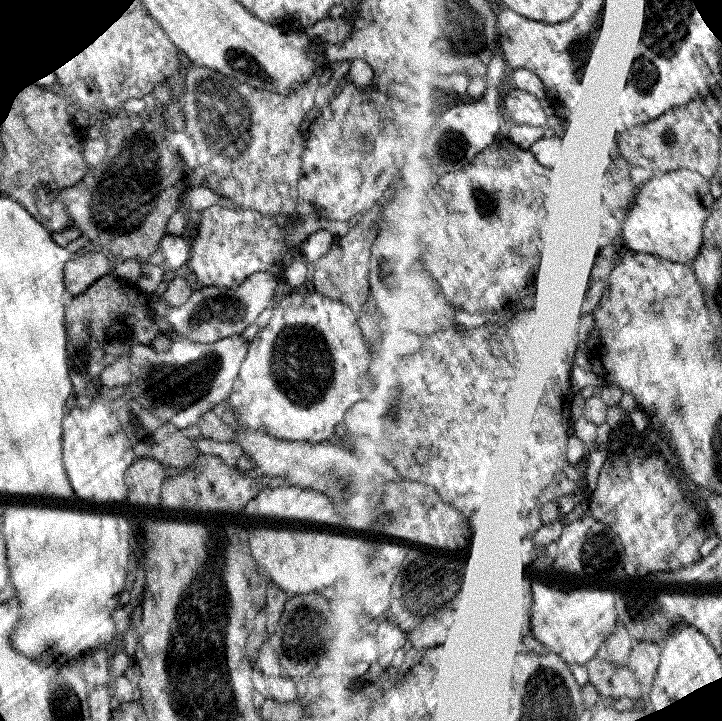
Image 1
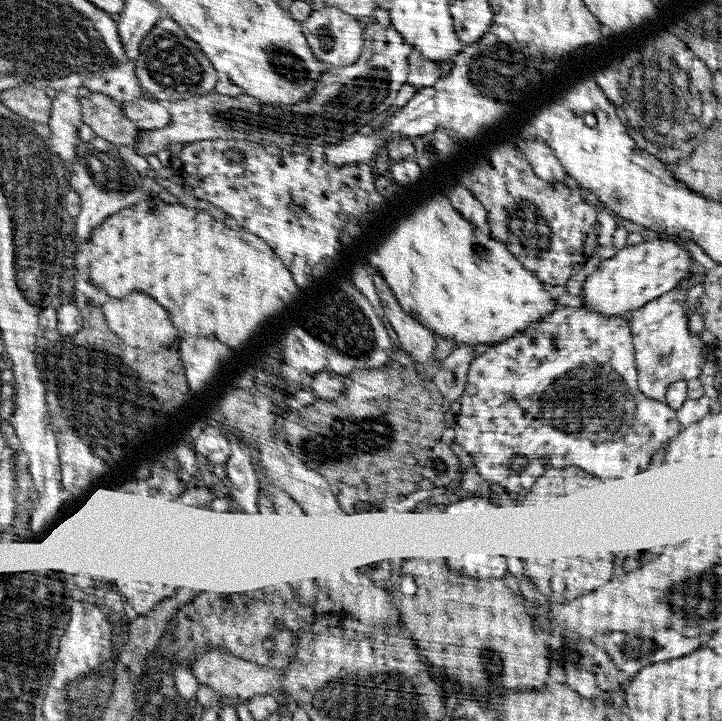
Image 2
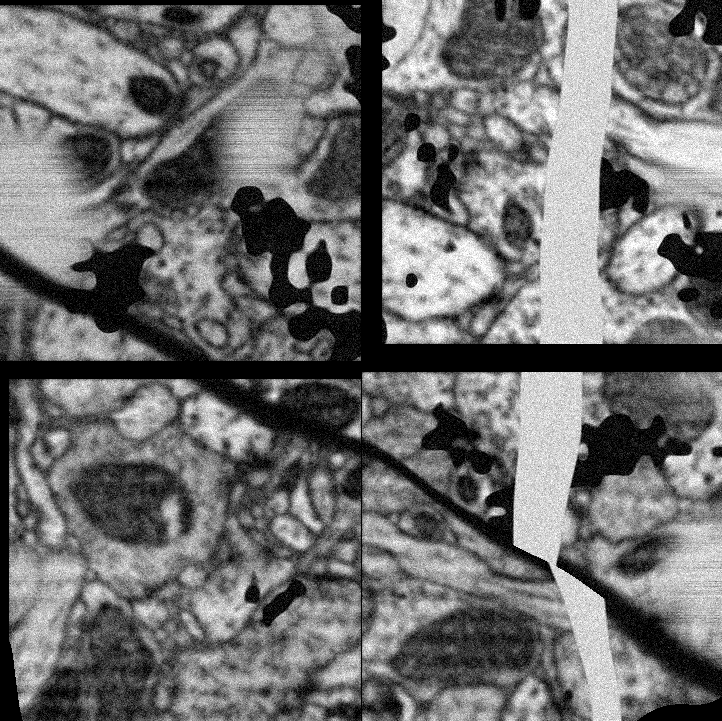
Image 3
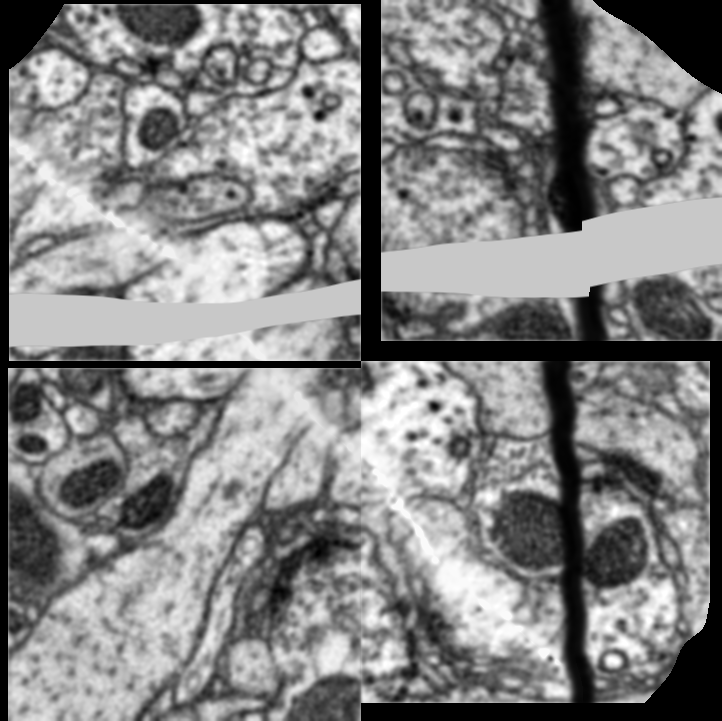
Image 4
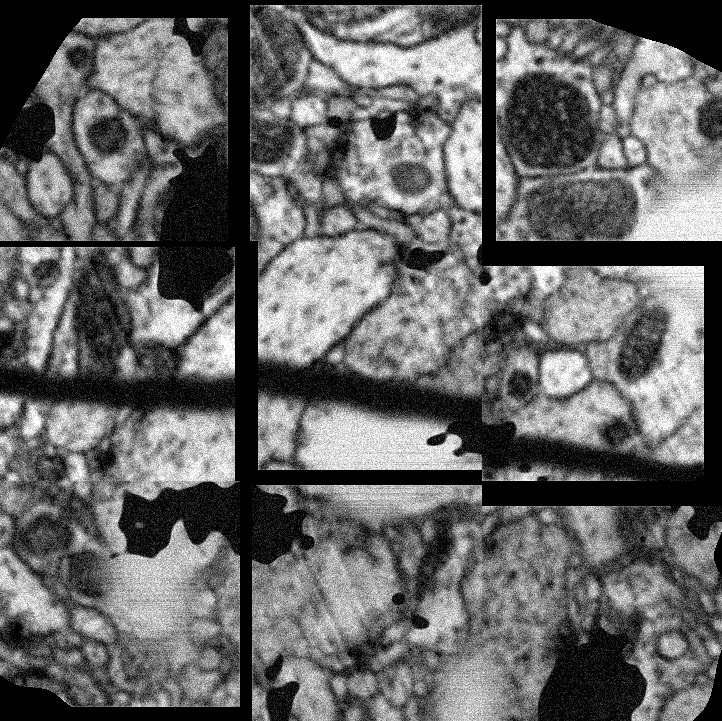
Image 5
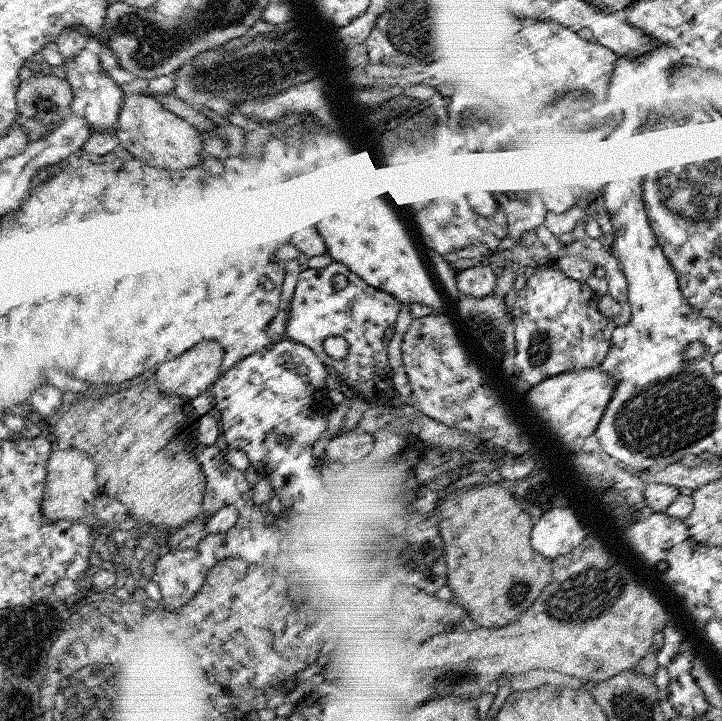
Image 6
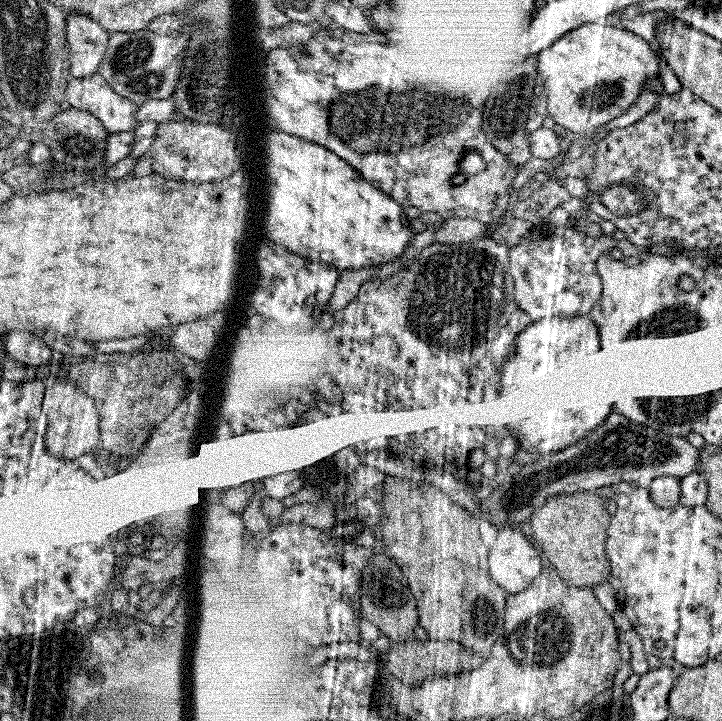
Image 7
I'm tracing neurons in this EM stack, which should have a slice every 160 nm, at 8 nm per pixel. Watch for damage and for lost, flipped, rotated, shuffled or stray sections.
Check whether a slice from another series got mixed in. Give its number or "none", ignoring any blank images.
1

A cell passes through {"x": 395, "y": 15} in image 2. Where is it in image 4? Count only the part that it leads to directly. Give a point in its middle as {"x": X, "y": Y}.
{"x": 49, "y": 80}

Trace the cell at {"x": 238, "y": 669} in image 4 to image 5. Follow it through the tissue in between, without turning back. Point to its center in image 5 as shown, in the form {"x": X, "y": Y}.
{"x": 304, "y": 689}

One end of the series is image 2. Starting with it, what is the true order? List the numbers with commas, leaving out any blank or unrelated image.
2, 3, 5, 6, 7, 4

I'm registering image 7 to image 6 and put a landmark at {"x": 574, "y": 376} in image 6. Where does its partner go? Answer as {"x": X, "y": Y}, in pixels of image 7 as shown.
{"x": 573, "y": 306}

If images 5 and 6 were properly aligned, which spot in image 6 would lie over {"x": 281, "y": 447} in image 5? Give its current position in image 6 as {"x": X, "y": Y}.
{"x": 218, "y": 347}

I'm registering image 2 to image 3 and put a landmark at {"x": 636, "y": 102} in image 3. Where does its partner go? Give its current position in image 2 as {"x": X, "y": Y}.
{"x": 636, "y": 146}

